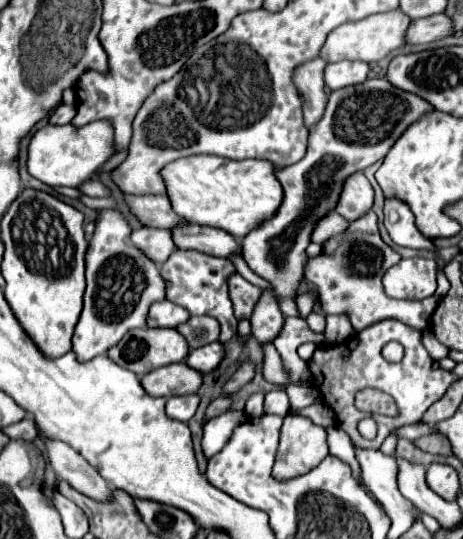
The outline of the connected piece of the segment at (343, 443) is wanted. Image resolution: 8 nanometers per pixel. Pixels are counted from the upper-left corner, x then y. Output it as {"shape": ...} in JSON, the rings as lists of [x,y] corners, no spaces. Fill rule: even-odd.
{"shape":[[[326,427],[326,433],[328,433],[328,445],[330,445],[328,449],[330,449],[330,453],[352,467],[353,477],[356,477],[358,484],[365,489],[360,466],[356,461],[356,455],[354,455],[352,439],[348,437],[348,433],[344,433],[340,427]]]}

